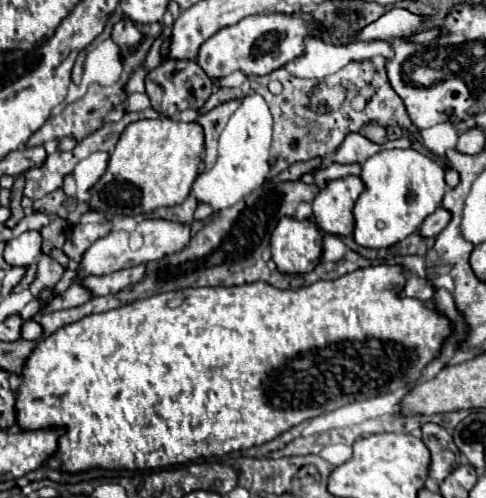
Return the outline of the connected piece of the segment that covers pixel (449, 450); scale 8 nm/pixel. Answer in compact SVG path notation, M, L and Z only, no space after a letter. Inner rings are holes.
M424 424L422 434L422 442L432 454L430 476L436 482L442 482L460 464L460 450L456 448L452 436L438 424Z

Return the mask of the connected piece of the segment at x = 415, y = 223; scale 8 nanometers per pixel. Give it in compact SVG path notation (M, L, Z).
M382 150L362 164L360 178L366 190L354 206L354 240L364 248L390 248L392 244L414 234L446 194L444 168L426 154L408 150Z

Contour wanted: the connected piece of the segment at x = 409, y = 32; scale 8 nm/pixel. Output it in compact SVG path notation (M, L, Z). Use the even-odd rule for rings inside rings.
M394 8L386 12L382 18L372 22L370 26L360 32L360 40L370 42L370 40L394 40L394 38L408 38L416 42L430 42L440 34L438 28L426 26L422 16L410 14L408 10Z

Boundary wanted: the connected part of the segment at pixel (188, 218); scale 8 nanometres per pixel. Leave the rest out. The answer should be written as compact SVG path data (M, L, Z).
M190 194L182 204L178 206L172 206L168 208L168 220L174 220L174 222L192 222L194 220L194 210L198 206L198 200Z

